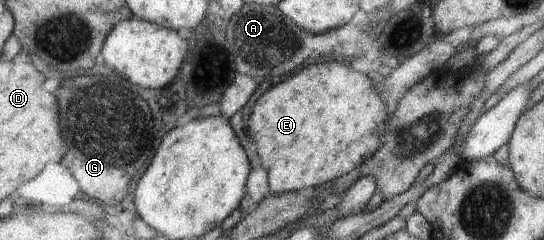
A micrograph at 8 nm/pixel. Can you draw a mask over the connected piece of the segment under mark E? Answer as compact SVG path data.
M330 59L305 66L297 74L265 90L251 108L247 128L256 144L261 167L266 170L269 192L281 194L319 187L355 170L377 152L387 119L385 104L366 73L353 70L345 60Z

